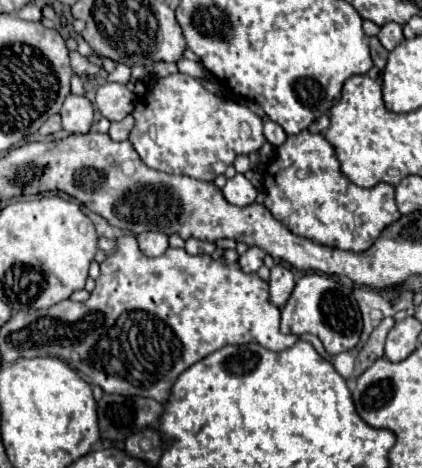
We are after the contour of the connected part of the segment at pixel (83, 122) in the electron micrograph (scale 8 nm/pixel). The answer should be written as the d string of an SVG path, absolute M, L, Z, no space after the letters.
M70 94L60 110L62 126L68 134L86 134L92 124L92 102L84 96Z

